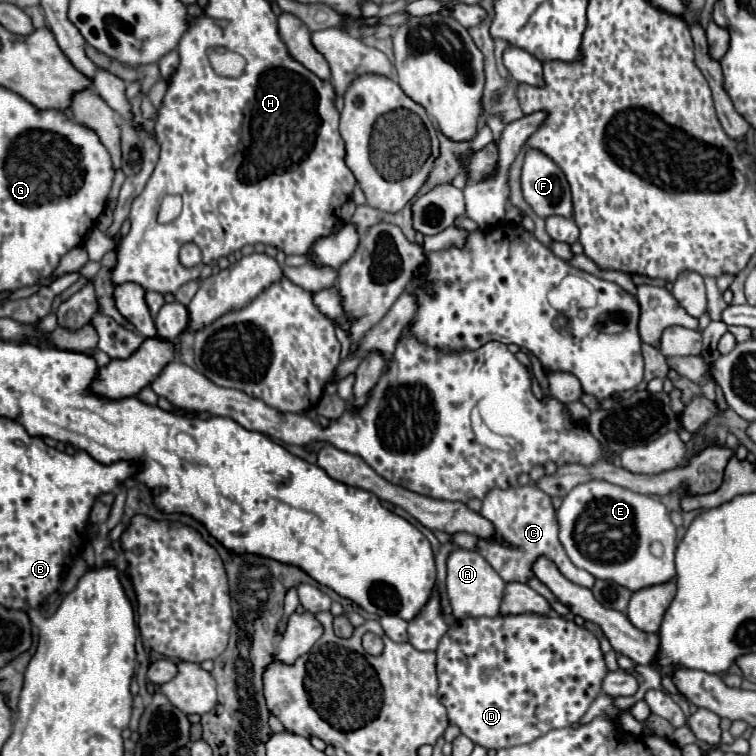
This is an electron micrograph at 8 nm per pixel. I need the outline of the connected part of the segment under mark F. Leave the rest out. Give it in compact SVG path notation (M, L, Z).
M529 150L521 174L523 198L541 218L573 218L573 200L561 168L543 152Z

